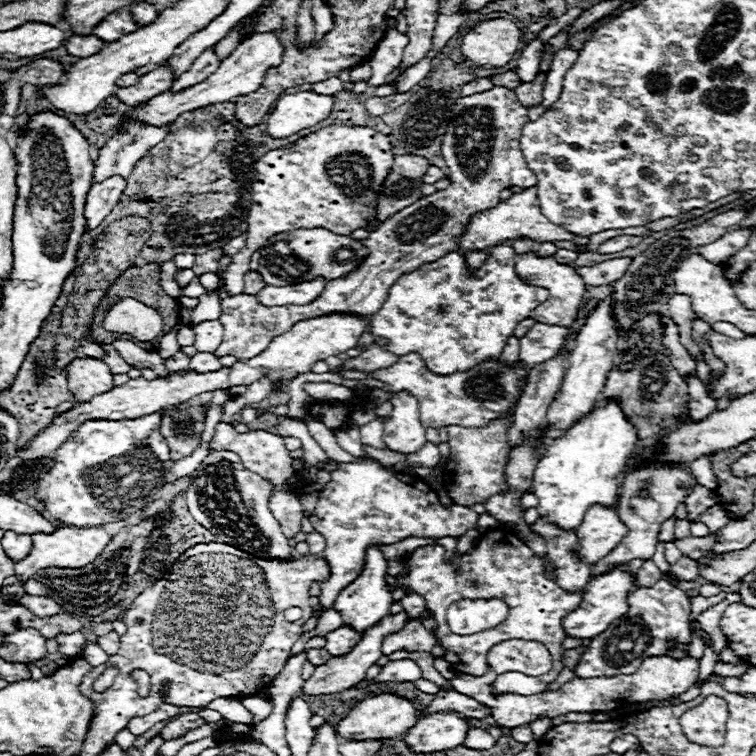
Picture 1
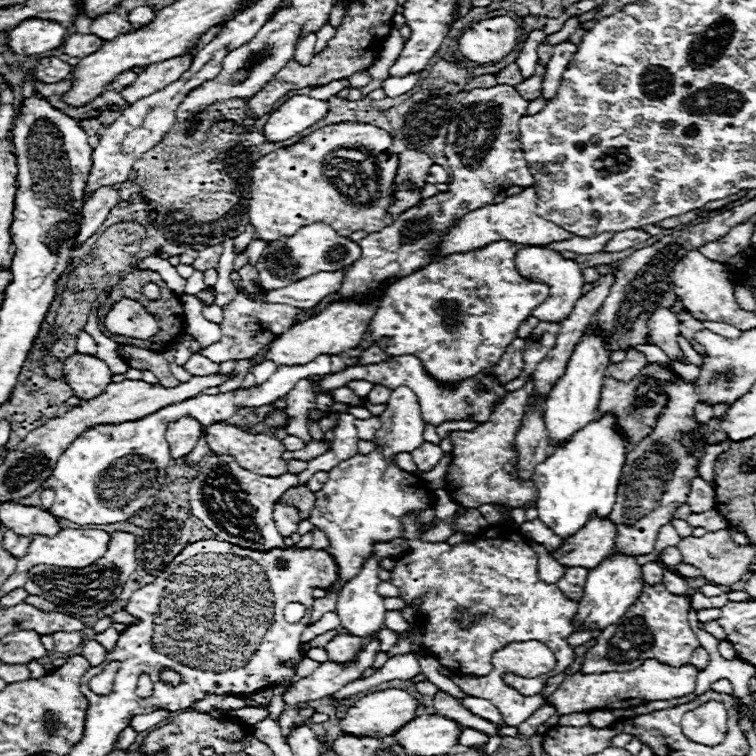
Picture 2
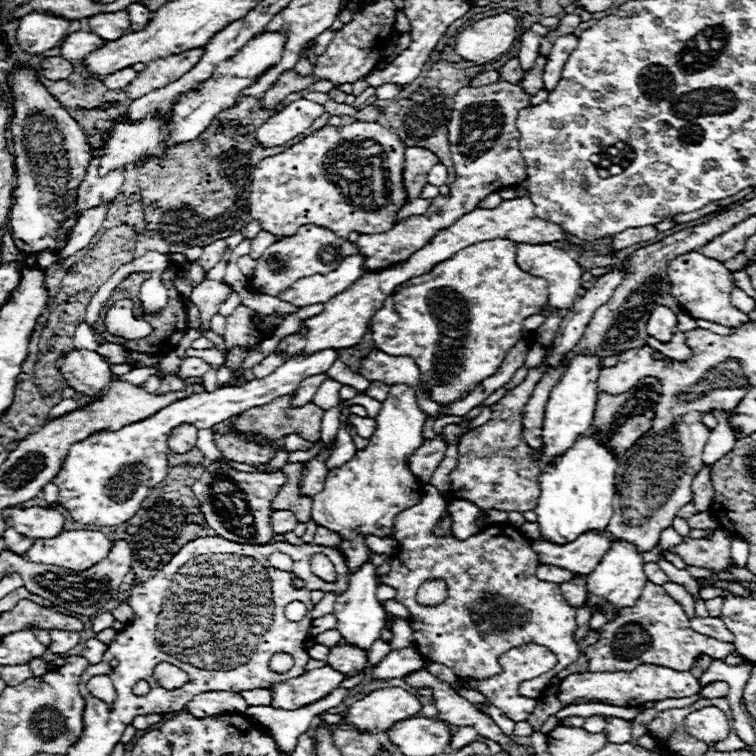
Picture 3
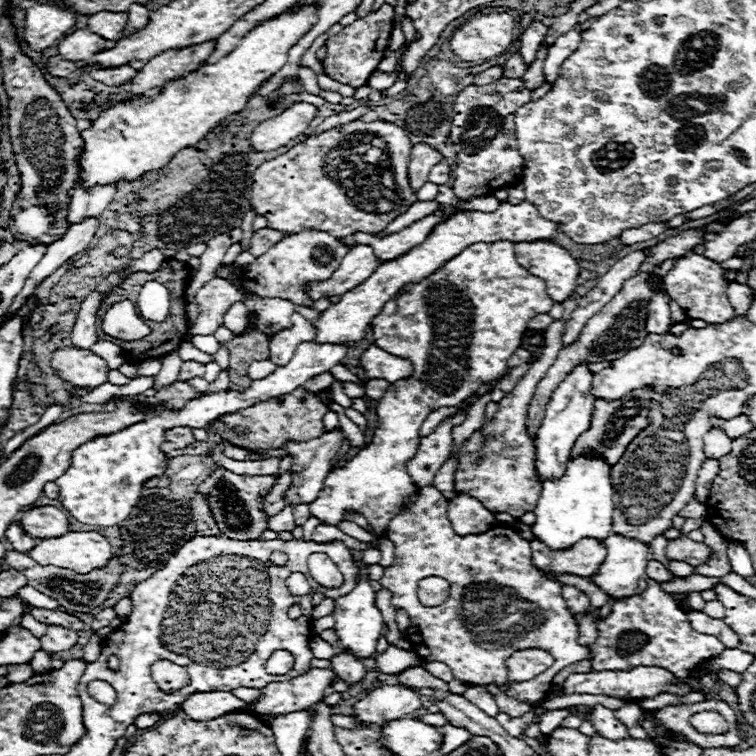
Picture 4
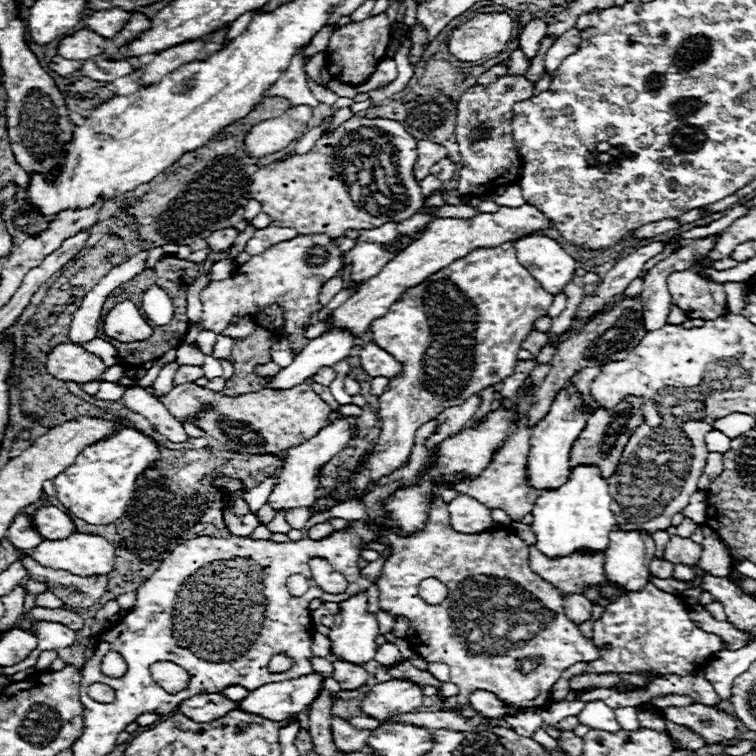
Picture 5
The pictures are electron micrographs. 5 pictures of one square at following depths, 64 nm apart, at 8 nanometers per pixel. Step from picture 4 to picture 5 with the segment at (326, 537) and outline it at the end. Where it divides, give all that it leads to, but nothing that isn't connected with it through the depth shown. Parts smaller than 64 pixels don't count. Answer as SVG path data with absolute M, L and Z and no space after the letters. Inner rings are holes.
M316 524L316 526L312 526L310 528L310 532L308 532L308 538L312 538L312 540L320 540L320 538L324 538L324 536L328 536L328 534L332 534L334 530L332 530L332 526L330 524Z

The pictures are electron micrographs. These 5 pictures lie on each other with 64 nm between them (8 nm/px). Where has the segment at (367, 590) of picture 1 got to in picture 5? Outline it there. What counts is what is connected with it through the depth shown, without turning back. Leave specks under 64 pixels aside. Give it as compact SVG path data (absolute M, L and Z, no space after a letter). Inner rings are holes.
M366 592L340 602L340 606L342 606L342 610L340 610L340 614L334 616L334 626L330 628L330 654L336 660L364 666L370 660L374 660L374 654L376 654L374 640L378 636L378 622L372 614L366 612Z

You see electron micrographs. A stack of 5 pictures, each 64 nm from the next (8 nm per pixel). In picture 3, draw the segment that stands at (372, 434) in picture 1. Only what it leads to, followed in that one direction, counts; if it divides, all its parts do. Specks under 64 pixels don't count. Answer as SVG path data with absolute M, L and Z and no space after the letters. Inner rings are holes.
M350 414L350 422L354 424L356 432L362 436L362 438L370 438L376 430L376 420L374 418L362 418L362 416L356 416L356 414Z

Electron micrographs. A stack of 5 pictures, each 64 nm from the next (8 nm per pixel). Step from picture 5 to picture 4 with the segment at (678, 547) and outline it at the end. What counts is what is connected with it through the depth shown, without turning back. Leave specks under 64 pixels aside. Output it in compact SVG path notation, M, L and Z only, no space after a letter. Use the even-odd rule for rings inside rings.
M682 536L682 538L668 542L666 556L668 556L668 560L680 560L680 562L688 562L690 566L698 566L708 560L710 548L702 542L694 542L694 540Z

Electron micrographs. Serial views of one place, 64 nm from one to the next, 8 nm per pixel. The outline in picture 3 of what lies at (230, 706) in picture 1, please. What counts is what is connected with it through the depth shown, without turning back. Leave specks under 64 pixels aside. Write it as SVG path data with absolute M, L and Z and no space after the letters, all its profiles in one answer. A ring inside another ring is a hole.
M338 688L338 690L330 692L326 698L322 698L322 702L314 702L306 708L298 708L292 712L284 712L284 710L280 712L270 706L248 706L248 710L244 714L248 718L252 718L254 722L260 722L262 726L268 726L278 748L286 754L292 754L298 736L308 730L312 718L324 710L338 706L346 698L346 692L348 690Z

